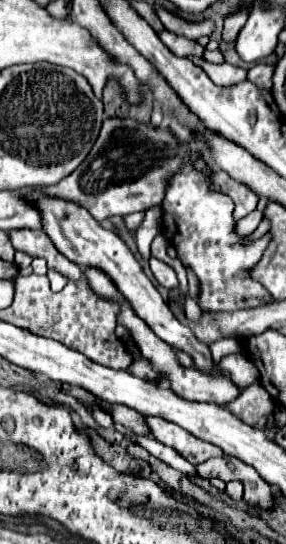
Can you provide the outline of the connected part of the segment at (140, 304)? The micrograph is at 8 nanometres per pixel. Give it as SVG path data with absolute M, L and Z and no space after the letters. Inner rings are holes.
M33 194L31 200L33 204L39 208L41 218L43 218L43 230L45 234L53 240L55 248L69 258L71 262L79 264L81 268L85 266L97 266L101 270L105 270L105 274L109 274L109 278L115 282L115 286L119 286L121 294L127 298L127 302L133 306L133 310L137 314L141 314L141 318L145 322L149 322L149 326L153 328L153 332L165 340L167 344L171 344L177 350L183 350L187 354L193 356L195 366L201 370L215 370L213 358L209 348L205 348L201 342L197 342L197 338L193 336L193 332L179 324L179 320L175 318L175 314L171 312L169 304L161 298L161 294L157 292L157 288L151 284L151 280L145 276L141 264L133 258L133 254L129 252L129 248L125 246L125 242L113 234L111 230L103 230L99 226L99 222L81 206L73 204L73 202L65 202L61 198L43 198L37 202L39 194Z

